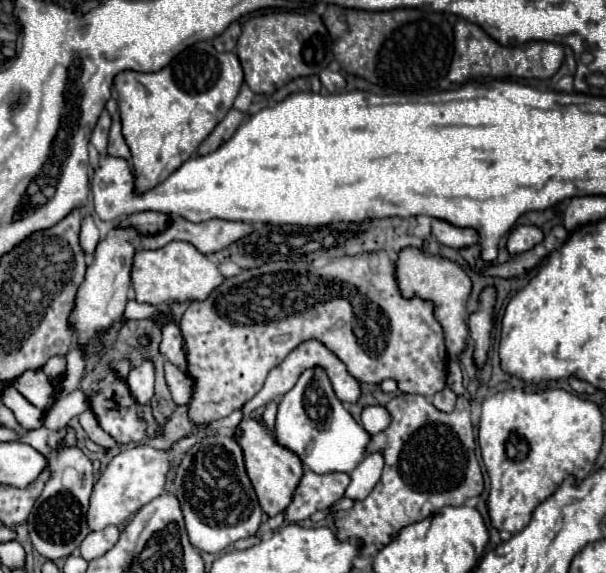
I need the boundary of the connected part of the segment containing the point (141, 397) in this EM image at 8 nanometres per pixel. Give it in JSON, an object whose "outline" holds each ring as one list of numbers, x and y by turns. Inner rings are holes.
{"outline":[[143,357,139,365,131,365,127,385,139,405,145,405,153,397,153,383,155,383,155,367,149,357]]}

